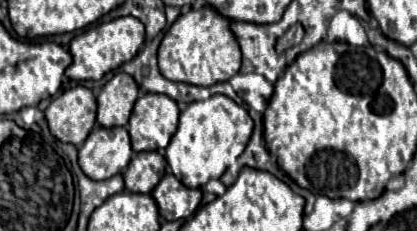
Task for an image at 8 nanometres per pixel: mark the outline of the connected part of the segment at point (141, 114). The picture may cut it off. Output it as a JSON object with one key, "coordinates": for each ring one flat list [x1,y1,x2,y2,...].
{"coordinates":[[146,93,138,97,132,117,128,123,128,133,132,137,134,151,158,151,166,149,170,137,178,127,178,105,168,95]]}

